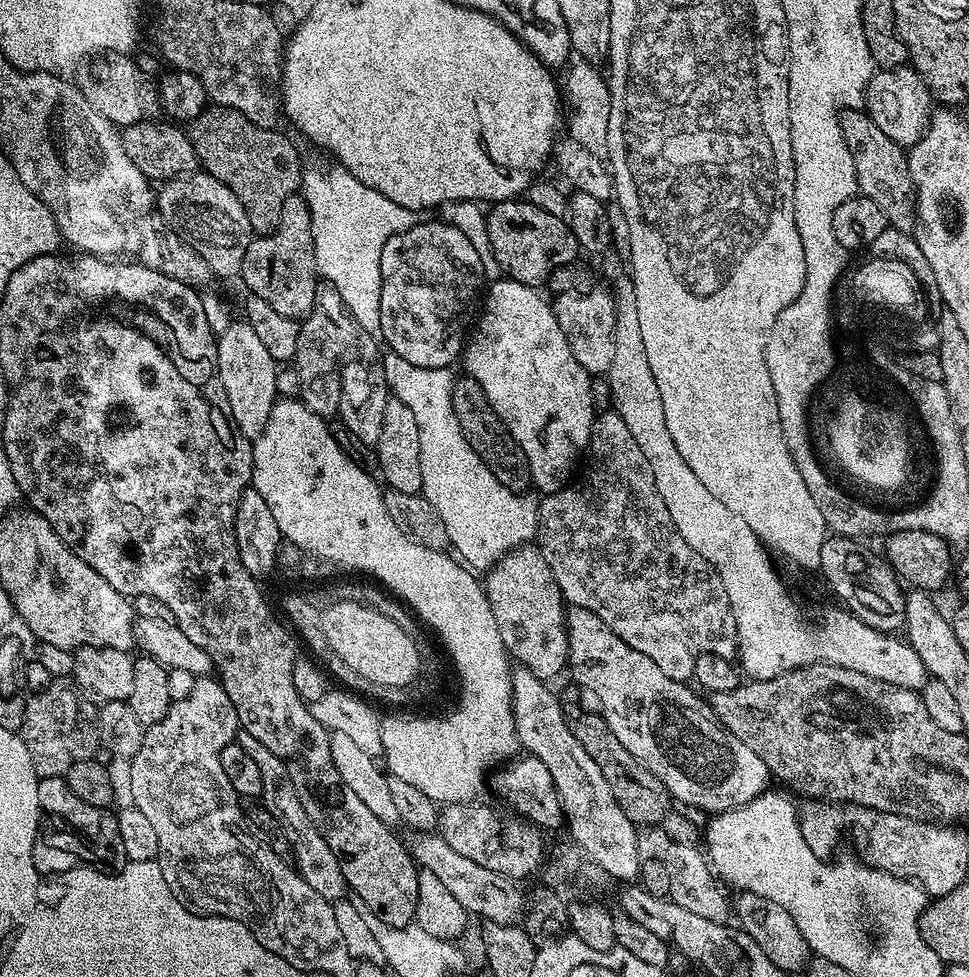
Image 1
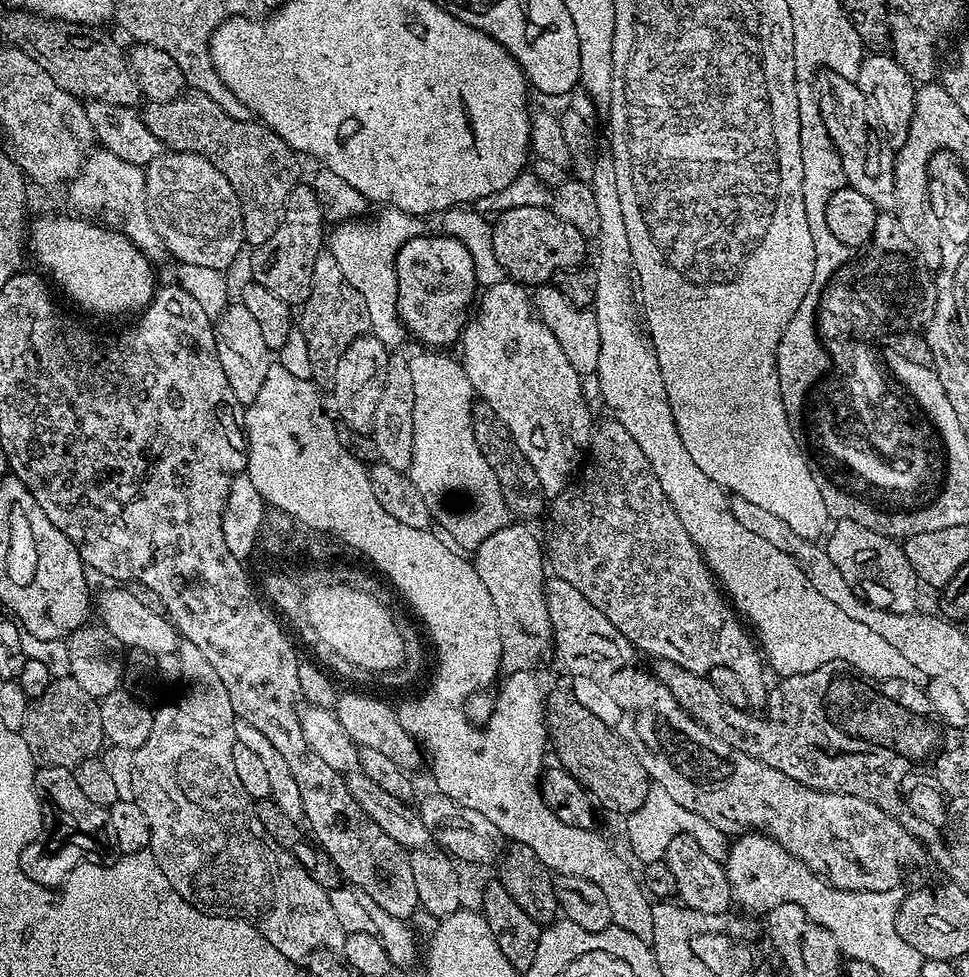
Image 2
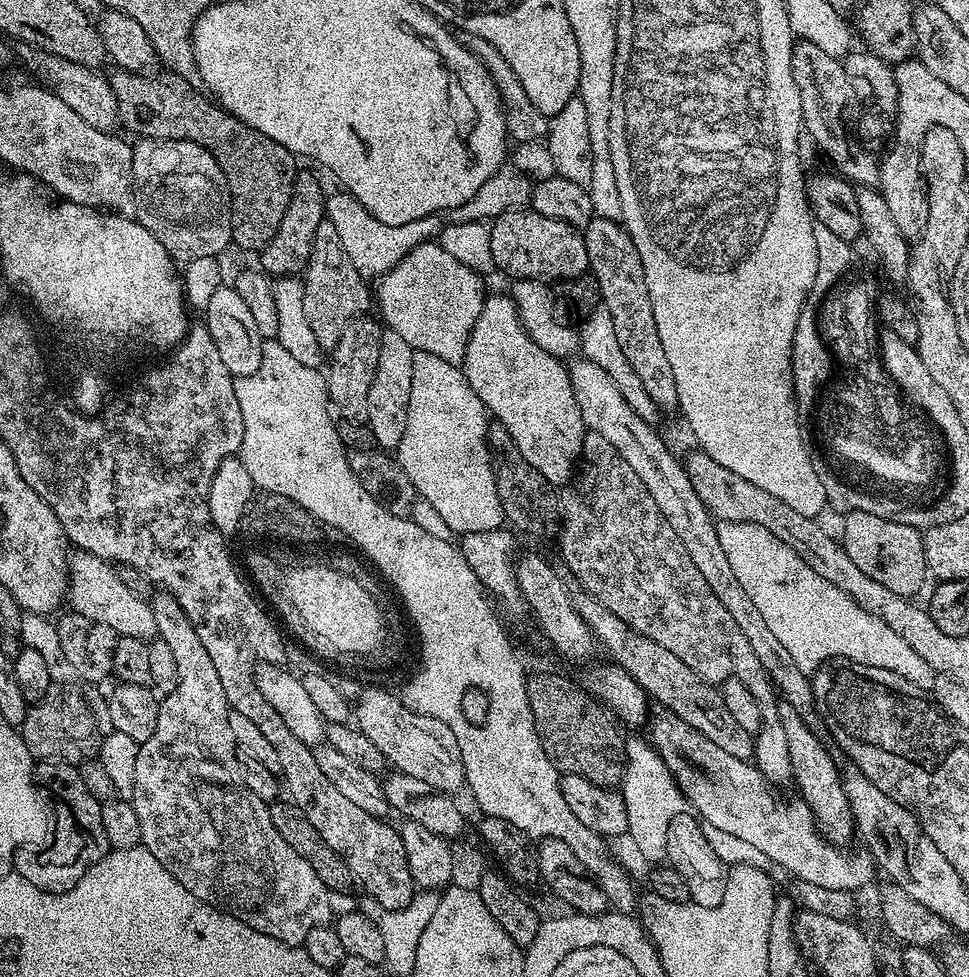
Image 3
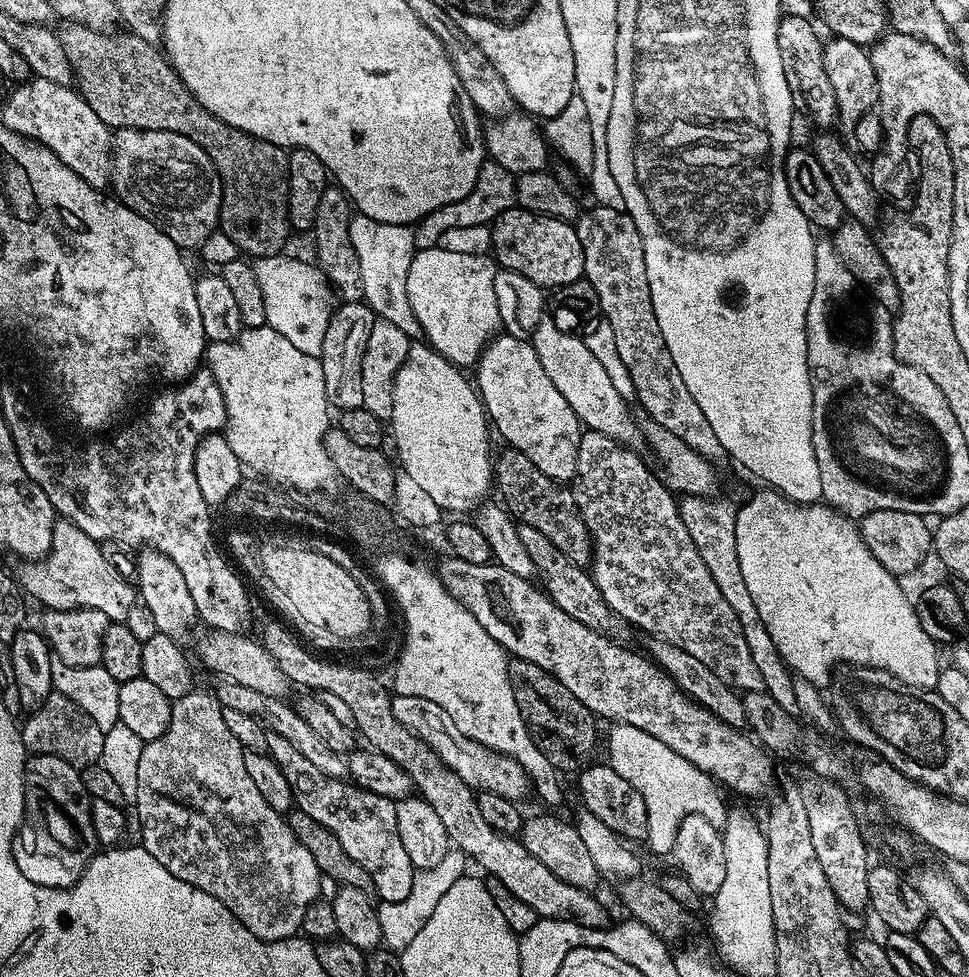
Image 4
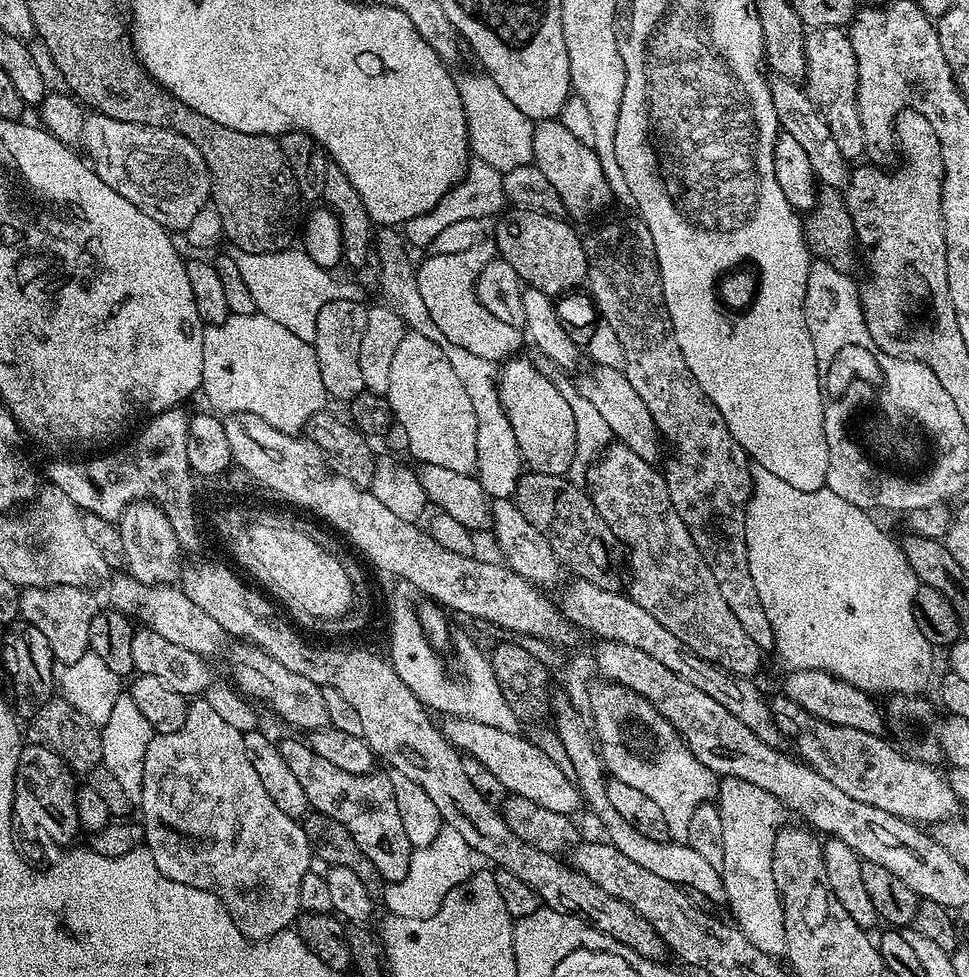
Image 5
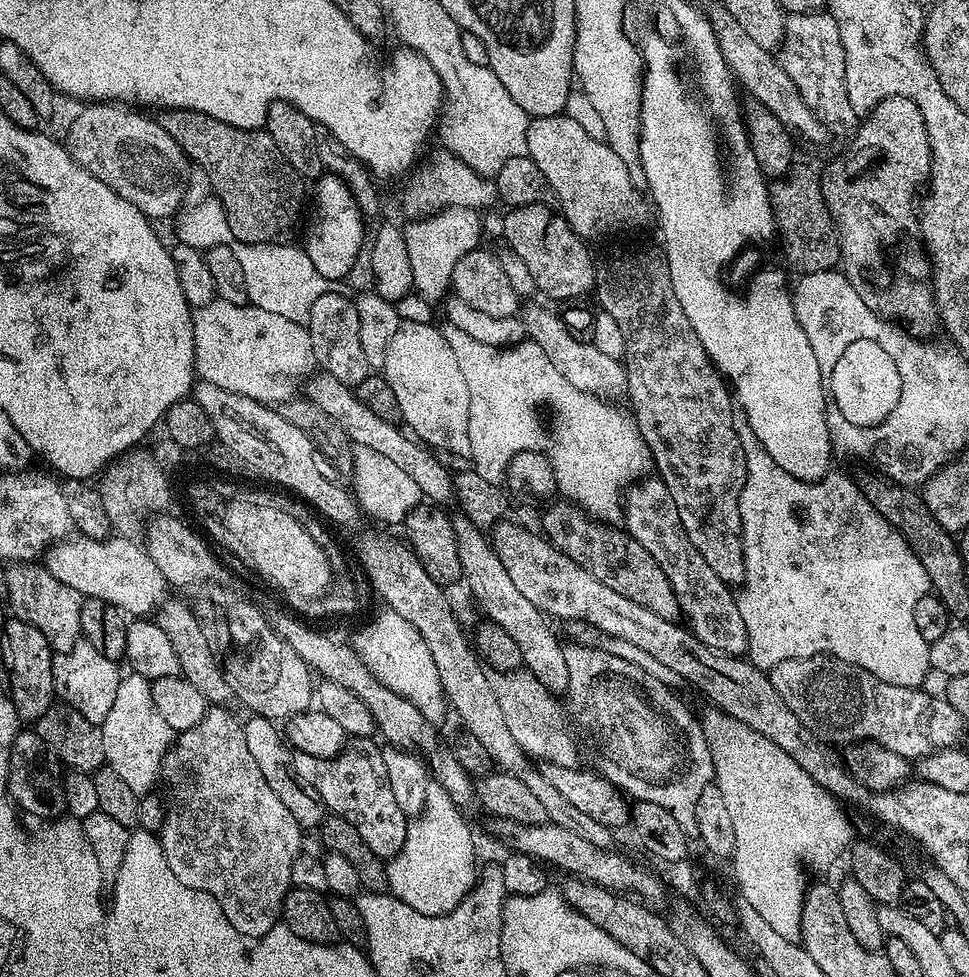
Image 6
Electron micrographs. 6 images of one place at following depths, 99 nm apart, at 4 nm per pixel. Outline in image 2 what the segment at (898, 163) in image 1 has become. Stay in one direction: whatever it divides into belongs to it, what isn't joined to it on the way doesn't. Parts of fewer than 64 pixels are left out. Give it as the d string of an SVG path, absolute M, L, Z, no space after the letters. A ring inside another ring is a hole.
M835 70L819 73L814 95L822 122L830 130L830 138L842 158L842 168L847 187L858 190L858 194L870 198L877 210L892 210L896 207L896 152L880 122L876 108L862 94L855 79L838 74ZM821 75L821 76L820 76Z

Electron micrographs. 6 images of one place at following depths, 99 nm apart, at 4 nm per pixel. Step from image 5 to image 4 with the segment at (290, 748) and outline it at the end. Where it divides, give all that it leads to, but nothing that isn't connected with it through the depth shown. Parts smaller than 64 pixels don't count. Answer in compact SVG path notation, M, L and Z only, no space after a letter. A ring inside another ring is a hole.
M268 732L268 755L286 774L286 782L292 787L292 799L299 811L310 814L314 822L322 822L338 842L342 842L342 850L370 874L376 887L375 895L381 901L401 901L408 894L414 883L417 869L413 868L406 849L402 846L402 838L398 838L398 818L396 817L396 801L391 796L367 792L365 788L357 788L352 782L339 776L327 776L313 766L298 751L294 742L286 742L277 732Z

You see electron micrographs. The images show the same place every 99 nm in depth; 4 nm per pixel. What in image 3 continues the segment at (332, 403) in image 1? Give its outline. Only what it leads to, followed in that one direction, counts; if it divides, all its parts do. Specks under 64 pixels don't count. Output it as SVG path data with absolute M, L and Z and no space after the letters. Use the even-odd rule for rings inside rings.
M324 219L318 222L318 230L314 234L314 246L310 250L308 267L302 273L304 293L302 294L302 310L306 310L306 319L310 322L310 330L314 330L314 338L318 338L318 344L322 350L331 350L338 346L338 338L342 338L342 330L357 316L367 313L368 303L373 303L374 296L369 286L359 274L346 250L342 248L342 241L338 238L337 227L333 222Z

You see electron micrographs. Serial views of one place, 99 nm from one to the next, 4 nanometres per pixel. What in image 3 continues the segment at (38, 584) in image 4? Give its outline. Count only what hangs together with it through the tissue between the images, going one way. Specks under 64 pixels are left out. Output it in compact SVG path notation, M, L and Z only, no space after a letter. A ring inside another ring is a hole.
M73 551L68 562L67 603L72 603L71 611L75 615L102 622L102 626L110 626L110 630L114 630L117 636L151 641L156 636L152 605L147 599L130 590L118 578L116 571L107 560L89 552Z

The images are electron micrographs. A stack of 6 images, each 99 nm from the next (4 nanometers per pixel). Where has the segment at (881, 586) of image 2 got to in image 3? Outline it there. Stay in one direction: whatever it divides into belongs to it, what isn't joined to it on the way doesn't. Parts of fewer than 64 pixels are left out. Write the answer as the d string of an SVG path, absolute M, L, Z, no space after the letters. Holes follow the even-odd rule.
M850 512L843 517L844 536L842 543L850 562L866 574L866 578L874 578L874 582L882 582L886 590L894 590L894 594L915 597L915 592L924 584L924 579L929 579L930 573L926 566L926 554L924 553L924 537L921 529L910 524L899 524L886 518L878 518L878 514L869 512Z

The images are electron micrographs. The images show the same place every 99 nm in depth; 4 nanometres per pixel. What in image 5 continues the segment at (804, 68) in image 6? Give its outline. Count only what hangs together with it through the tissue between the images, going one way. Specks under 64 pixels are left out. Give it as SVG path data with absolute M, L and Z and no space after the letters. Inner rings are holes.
M818 28L809 31L804 41L808 63L808 96L826 118L834 134L834 142L838 142L842 154L855 162L860 155L865 155L866 137L862 130L862 118L858 118L858 58L854 58L854 46L844 28Z

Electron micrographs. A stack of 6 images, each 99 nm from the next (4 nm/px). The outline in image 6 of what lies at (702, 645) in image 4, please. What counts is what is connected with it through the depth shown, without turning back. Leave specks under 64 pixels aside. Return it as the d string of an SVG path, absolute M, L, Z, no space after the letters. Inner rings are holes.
M648 474L643 478L627 485L622 496L622 524L633 540L642 542L650 554L654 554L654 562L662 568L662 574L670 578L670 586L676 595L676 601L680 607L680 615L688 631L694 633L698 642L710 646L716 652L724 656L743 657L748 651L748 635L746 634L746 622L742 622L742 614L736 605L736 596L733 589L710 570L710 562L698 554L694 542L690 542L690 534L686 534L686 526L682 526L682 518L678 518L678 506L674 506L674 498L670 490L661 482L659 475Z

